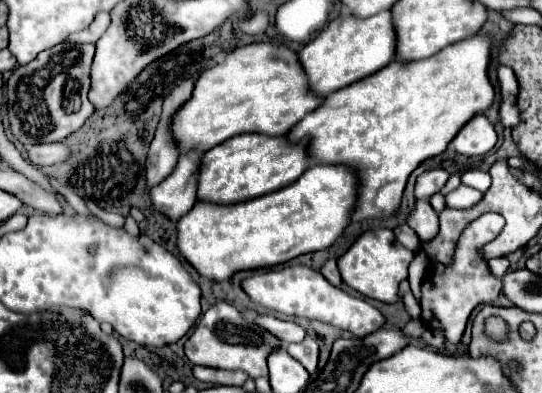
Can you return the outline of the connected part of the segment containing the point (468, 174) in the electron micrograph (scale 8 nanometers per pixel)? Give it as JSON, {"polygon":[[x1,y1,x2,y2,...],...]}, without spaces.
{"polygon":[[469,169,461,175,461,183,467,187,475,187,477,191,485,193,491,187,491,175,485,171,479,171,479,169]]}

